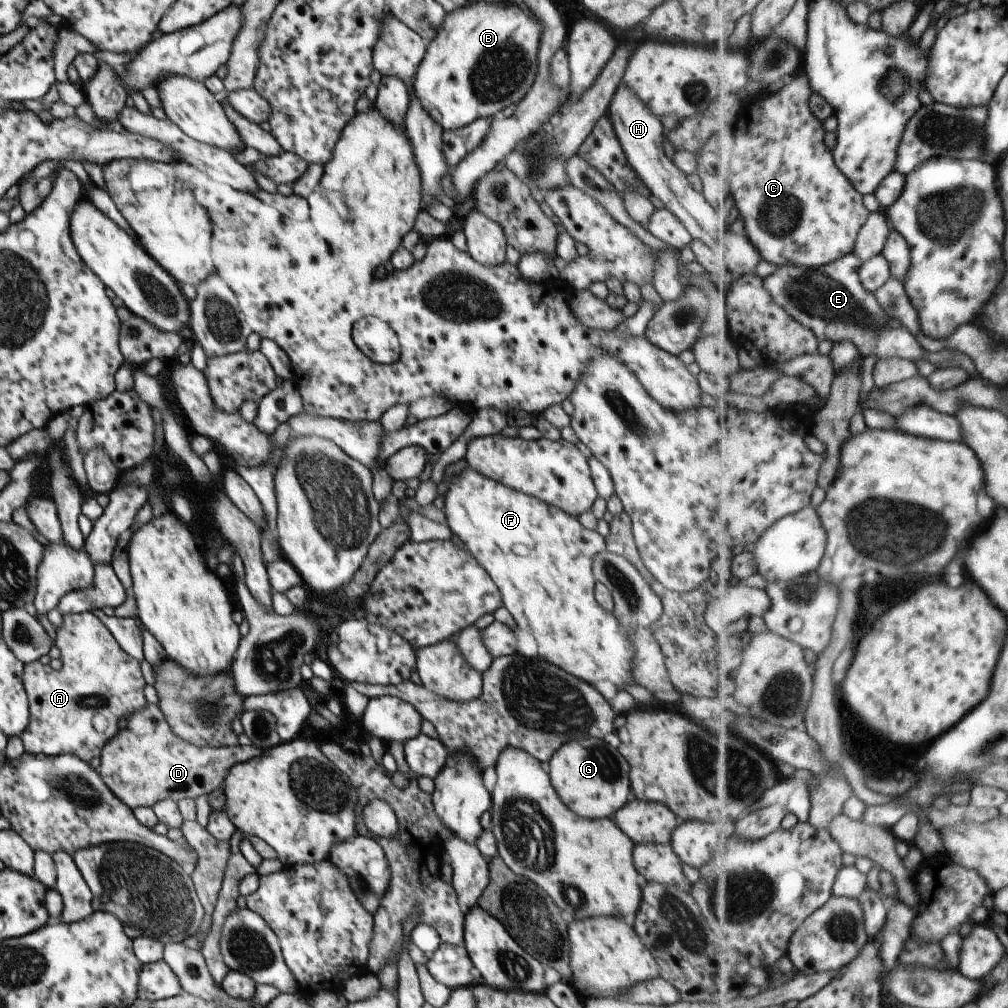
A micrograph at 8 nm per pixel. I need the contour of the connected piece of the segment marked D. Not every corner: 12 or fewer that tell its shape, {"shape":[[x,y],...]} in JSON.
{"shape":[[148,703],[103,746],[131,809],[224,786],[255,745],[199,747]]}

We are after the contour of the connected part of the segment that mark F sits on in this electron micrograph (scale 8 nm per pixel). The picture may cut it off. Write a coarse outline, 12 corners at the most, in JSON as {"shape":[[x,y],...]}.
{"shape":[[470,465],[450,530],[538,654],[637,684],[598,606],[602,535]]}

